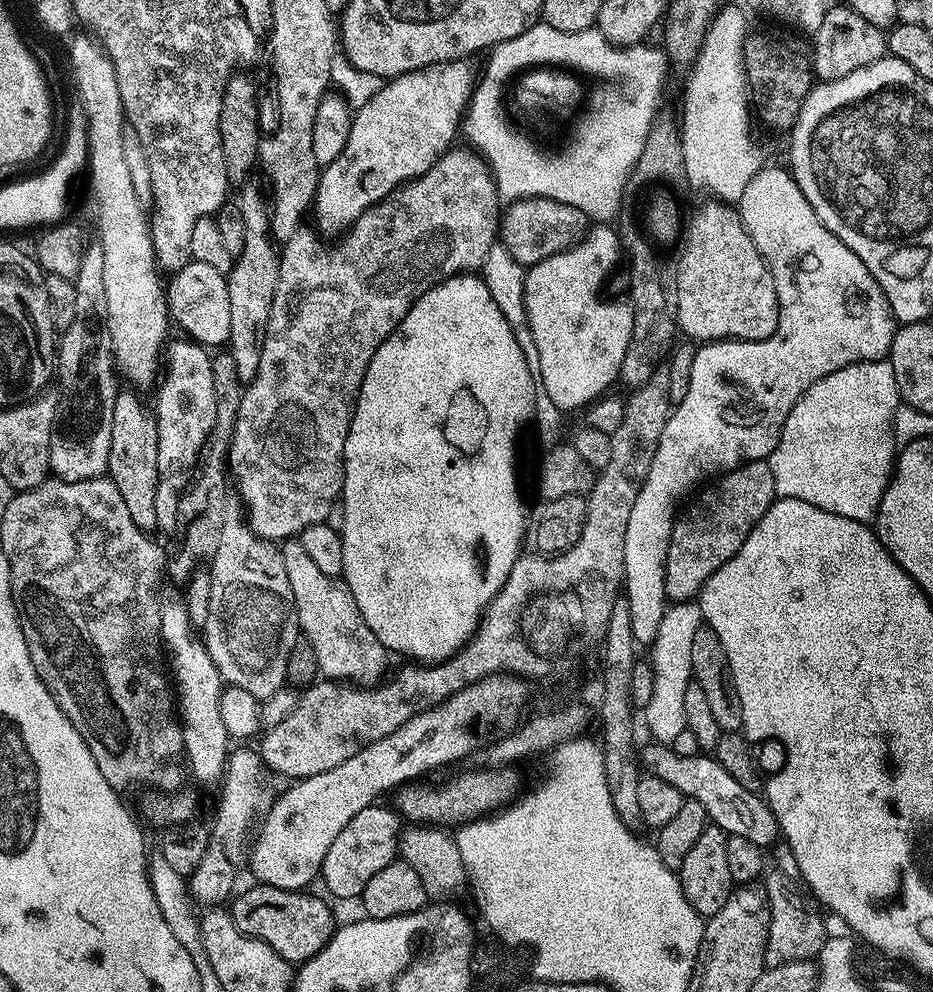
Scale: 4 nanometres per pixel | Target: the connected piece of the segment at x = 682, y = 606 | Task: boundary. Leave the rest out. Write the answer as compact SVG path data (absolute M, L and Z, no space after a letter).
M676 602L665 607L664 617L658 626L658 638L650 645L652 651L652 673L650 679L653 682L653 692L647 697L648 705L644 708L644 720L648 723L648 732L657 744L671 746L674 738L686 729L686 714L682 710L682 698L686 698L686 686L693 683L692 663L690 662L690 650L694 646L694 634L704 624L704 615L696 602Z

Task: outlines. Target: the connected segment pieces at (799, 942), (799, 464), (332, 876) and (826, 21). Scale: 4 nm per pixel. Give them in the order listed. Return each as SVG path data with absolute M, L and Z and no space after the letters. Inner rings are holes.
M772 870L763 877L762 887L768 895L770 906L770 930L764 947L764 962L769 968L782 966L799 960L815 961L819 957L826 939L824 935L824 916L816 913L804 901L805 893L797 881ZM800 888L801 892L800 893Z
M888 358L863 360L857 364L842 366L842 370L834 370L834 374L826 374L826 378L814 382L814 386L810 386L810 390L806 390L806 394L802 394L802 398L798 398L794 410L790 410L790 418L786 418L786 426L782 426L780 431L778 446L774 446L771 456L767 459L770 470L774 474L777 497L798 498L802 502L810 502L810 506L818 506L822 510L826 510L830 514L838 514L842 518L871 521L882 502L882 494L888 489L888 481L892 479L898 455L898 447L892 427L894 426L895 410L901 403L900 391L894 382L894 366L891 359Z
M373 806L362 810L334 838L334 846L330 846L330 851L326 854L324 865L320 867L320 876L324 884L328 887L328 892L332 896L337 896L340 900L355 901L366 890L366 882L378 874L378 870L390 866L392 861L397 859L400 850L400 838L402 835L402 820L395 811L388 808Z
M847 6L829 7L826 18L822 18L822 26L814 33L810 49L812 71L817 81L846 78L846 74L854 74L854 70L862 70L862 66L870 66L870 62L878 62L888 52L888 37L885 29L874 26L874 22L866 22L862 14L854 14Z

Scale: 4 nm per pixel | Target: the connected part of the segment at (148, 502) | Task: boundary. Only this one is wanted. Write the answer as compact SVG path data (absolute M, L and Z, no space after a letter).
M120 390L117 400L114 402L113 425L110 431L110 452L107 479L118 486L118 494L122 494L122 502L134 518L134 523L144 532L151 533L156 528L156 514L154 511L154 497L158 491L158 430L156 429L156 418L151 407L144 405L144 400L136 392Z

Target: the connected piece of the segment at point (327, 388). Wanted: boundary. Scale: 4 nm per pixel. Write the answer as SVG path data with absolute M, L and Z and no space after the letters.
M453 147L444 153L429 172L422 174L415 182L409 182L403 188L397 188L387 200L383 201L381 210L369 210L356 220L347 234L339 241L337 248L329 251L318 244L315 231L301 230L294 233L279 253L280 269L278 270L278 290L274 290L274 302L270 310L268 323L268 337L262 342L262 362L258 364L258 374L251 384L243 389L241 405L238 407L237 421L234 423L233 440L229 444L228 467L234 488L240 491L240 500L248 507L247 527L263 540L283 542L289 538L299 537L301 532L310 526L322 524L327 521L330 510L337 507L344 491L344 447L346 434L350 430L352 415L356 409L356 399L360 393L362 382L366 378L366 370L370 366L370 358L386 342L386 338L406 318L410 306L426 290L451 276L469 273L471 270L480 270L483 262L490 253L492 244L497 243L498 229L502 219L502 202L496 193L496 184L491 171L479 155L473 151Z

